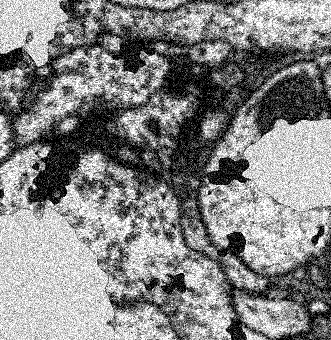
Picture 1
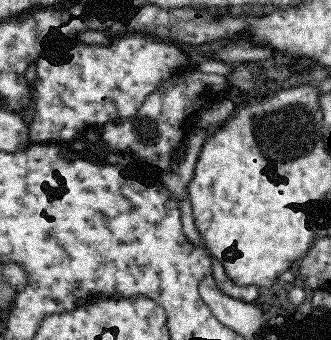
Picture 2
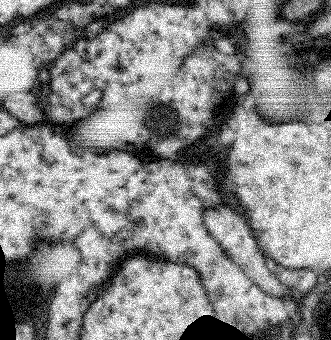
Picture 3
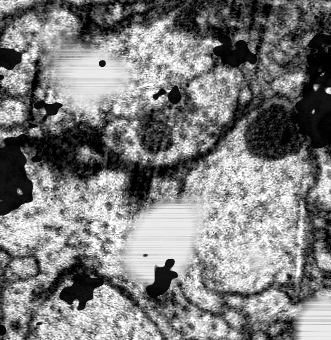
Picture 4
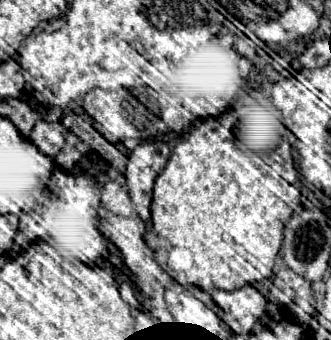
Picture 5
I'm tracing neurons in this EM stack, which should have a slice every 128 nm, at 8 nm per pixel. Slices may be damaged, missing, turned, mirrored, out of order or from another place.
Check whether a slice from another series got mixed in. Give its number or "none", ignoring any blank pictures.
none

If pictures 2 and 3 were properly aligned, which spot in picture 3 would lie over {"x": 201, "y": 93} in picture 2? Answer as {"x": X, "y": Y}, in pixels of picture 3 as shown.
{"x": 210, "y": 80}

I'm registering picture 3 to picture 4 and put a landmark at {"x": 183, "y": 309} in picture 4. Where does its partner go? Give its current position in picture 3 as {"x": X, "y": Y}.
{"x": 228, "y": 271}

